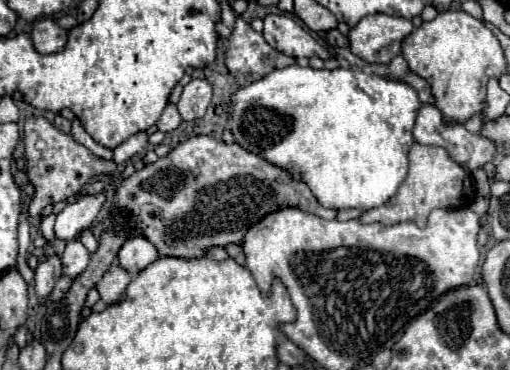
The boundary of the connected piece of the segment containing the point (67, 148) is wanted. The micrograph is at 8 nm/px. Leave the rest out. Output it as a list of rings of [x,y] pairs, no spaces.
[[[29,117],[25,121],[25,155],[27,155],[27,175],[29,181],[35,185],[37,195],[33,197],[27,213],[29,217],[35,217],[43,211],[47,203],[63,201],[75,193],[81,191],[81,187],[99,175],[113,175],[117,169],[117,163],[111,159],[101,159],[93,155],[85,145],[77,143],[71,135],[61,133],[55,125],[51,125],[45,117]]]

